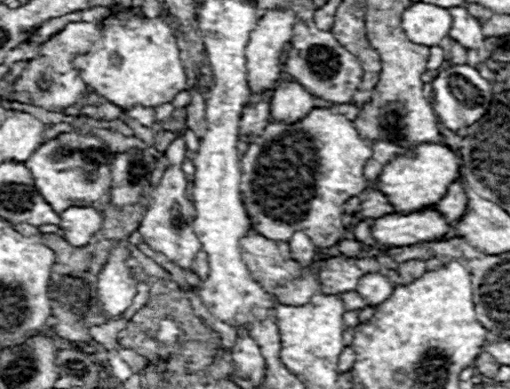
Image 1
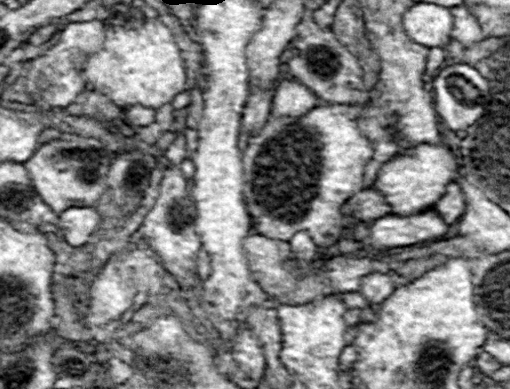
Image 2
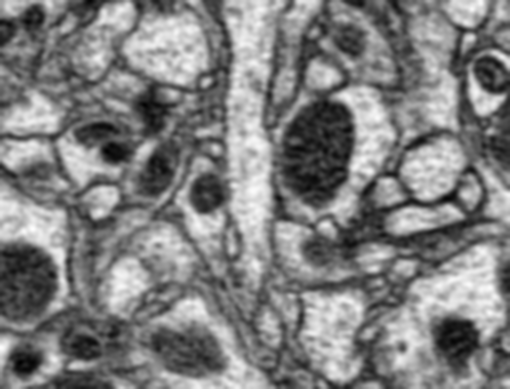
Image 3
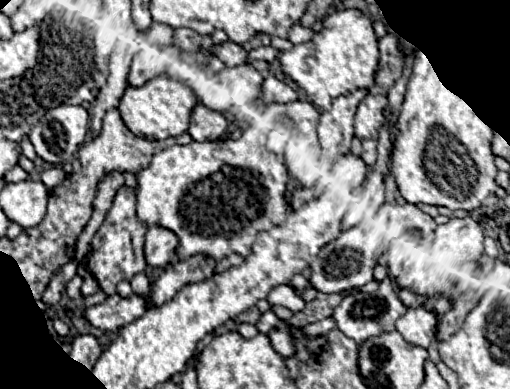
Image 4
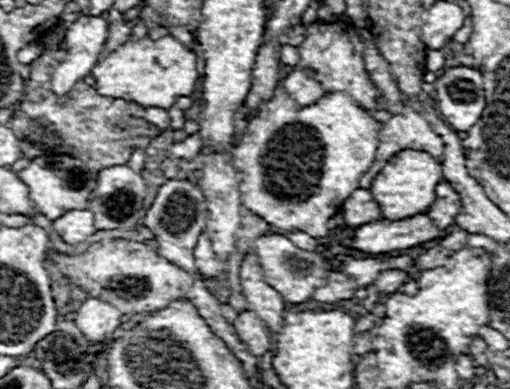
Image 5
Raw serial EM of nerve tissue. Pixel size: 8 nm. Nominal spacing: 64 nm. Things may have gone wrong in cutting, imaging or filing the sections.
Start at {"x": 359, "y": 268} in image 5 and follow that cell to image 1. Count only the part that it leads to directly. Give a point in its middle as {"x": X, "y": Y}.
{"x": 338, "y": 275}

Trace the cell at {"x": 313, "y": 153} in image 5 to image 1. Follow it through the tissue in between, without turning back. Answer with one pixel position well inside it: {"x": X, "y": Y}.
{"x": 299, "y": 176}

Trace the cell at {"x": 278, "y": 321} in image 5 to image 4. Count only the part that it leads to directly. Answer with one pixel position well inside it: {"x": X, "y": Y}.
{"x": 335, "y": 131}

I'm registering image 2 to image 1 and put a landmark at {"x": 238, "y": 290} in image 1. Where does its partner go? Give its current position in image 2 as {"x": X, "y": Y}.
{"x": 238, "y": 290}

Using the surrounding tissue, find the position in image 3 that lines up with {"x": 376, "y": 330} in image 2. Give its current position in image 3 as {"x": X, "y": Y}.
{"x": 397, "y": 312}

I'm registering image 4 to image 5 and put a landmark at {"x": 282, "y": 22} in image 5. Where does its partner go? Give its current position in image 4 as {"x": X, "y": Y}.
{"x": 121, "y": 311}

